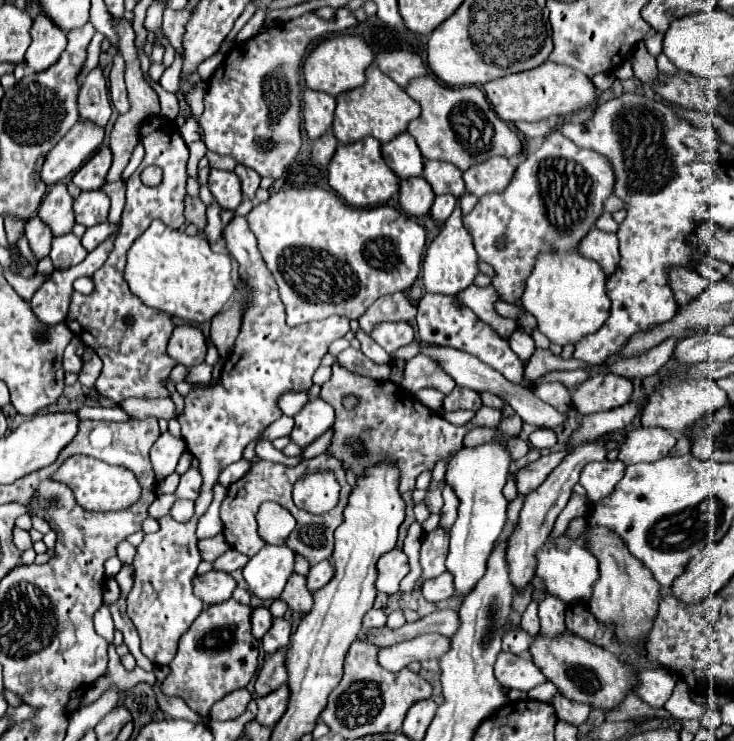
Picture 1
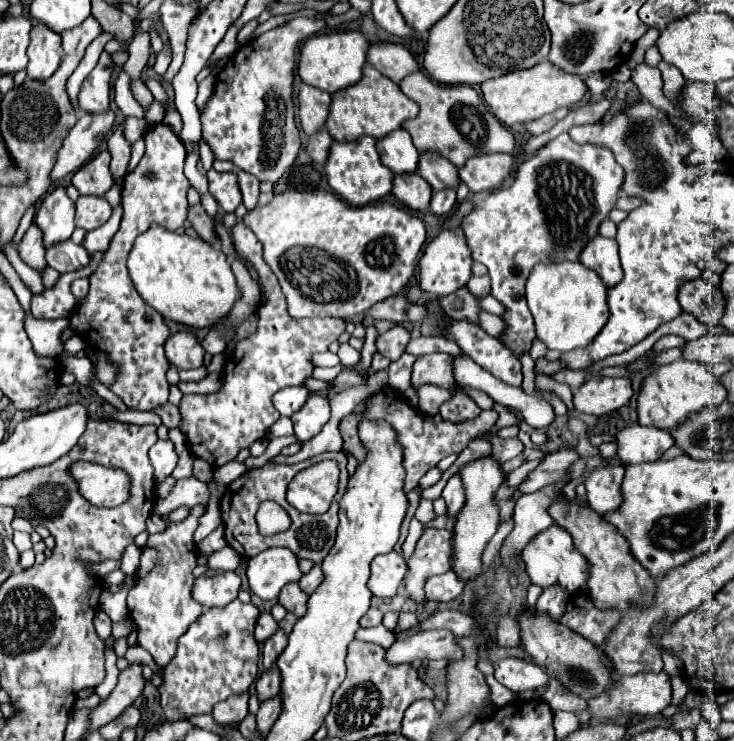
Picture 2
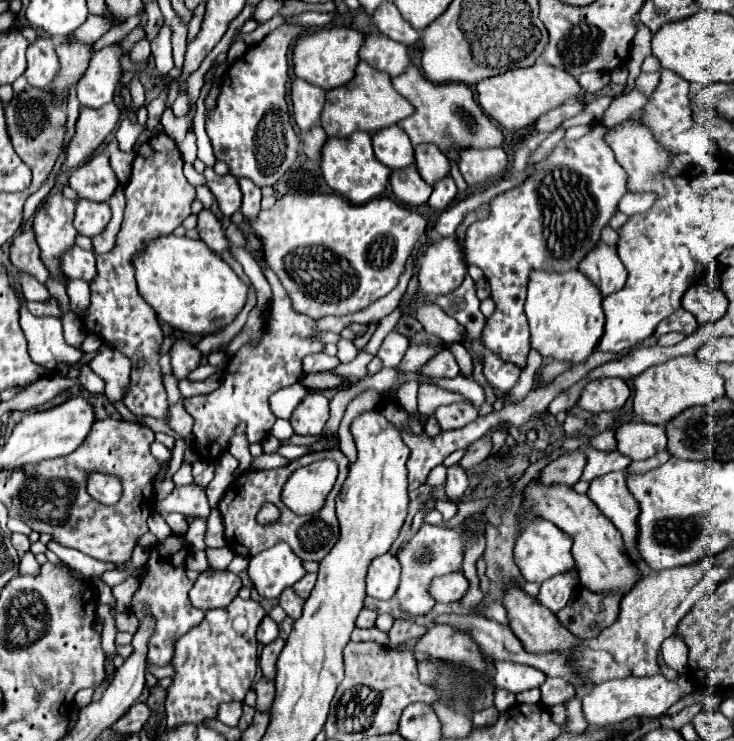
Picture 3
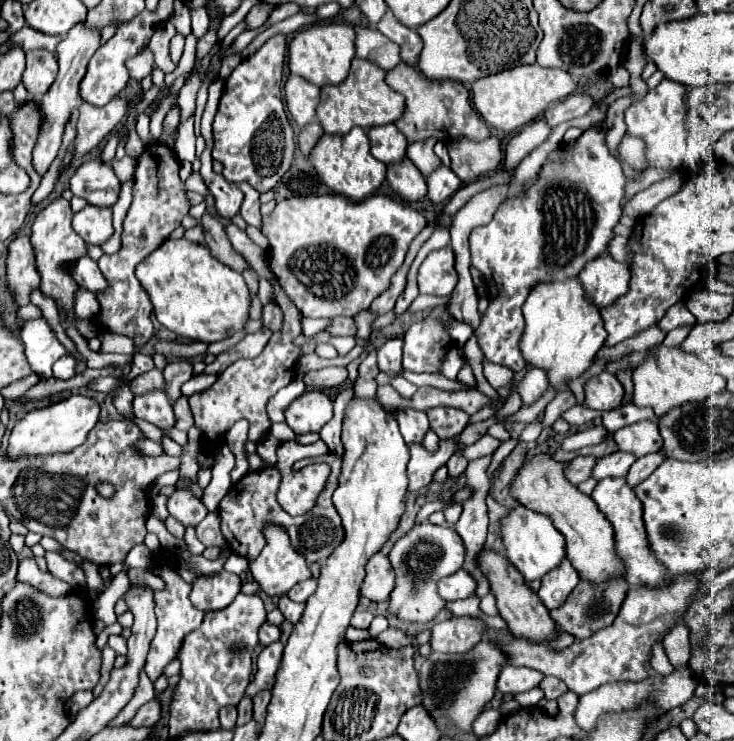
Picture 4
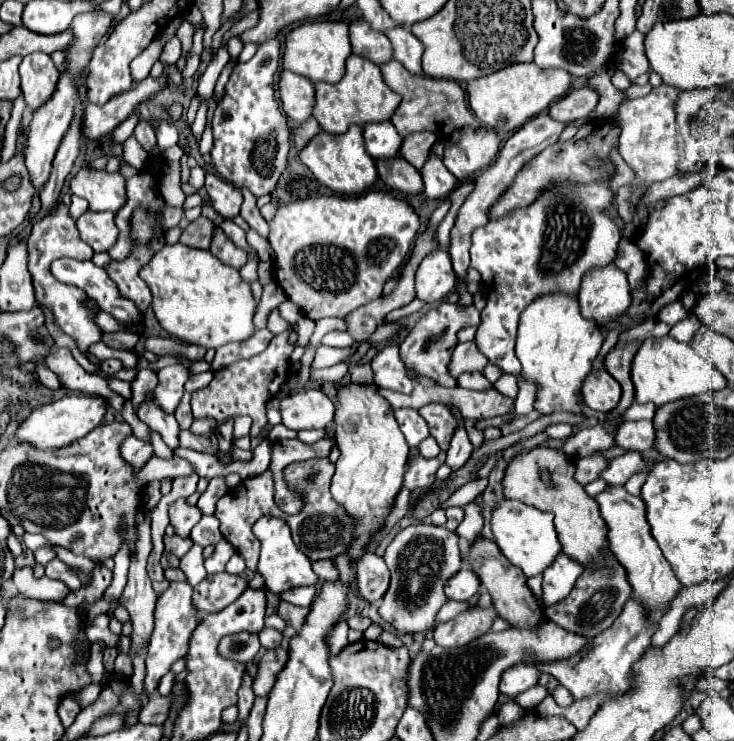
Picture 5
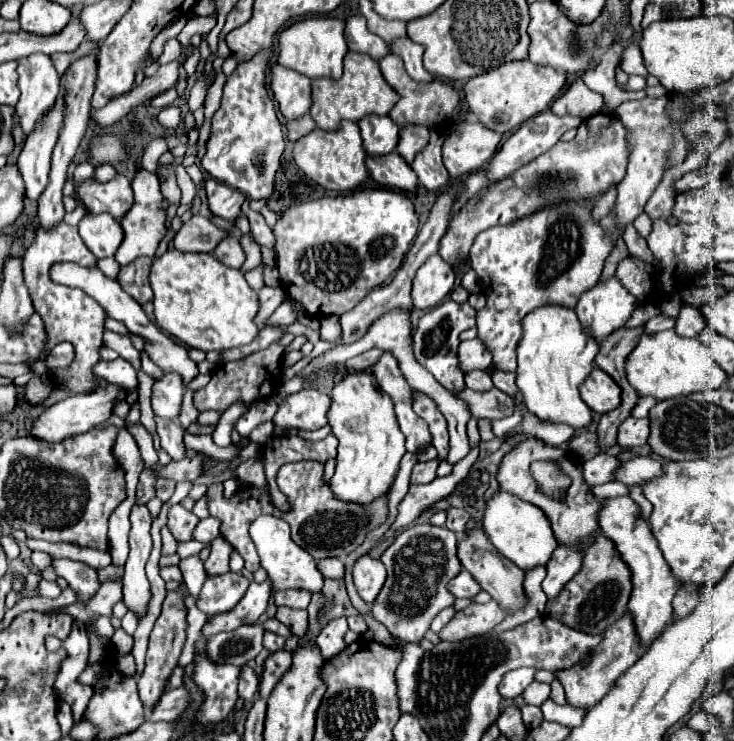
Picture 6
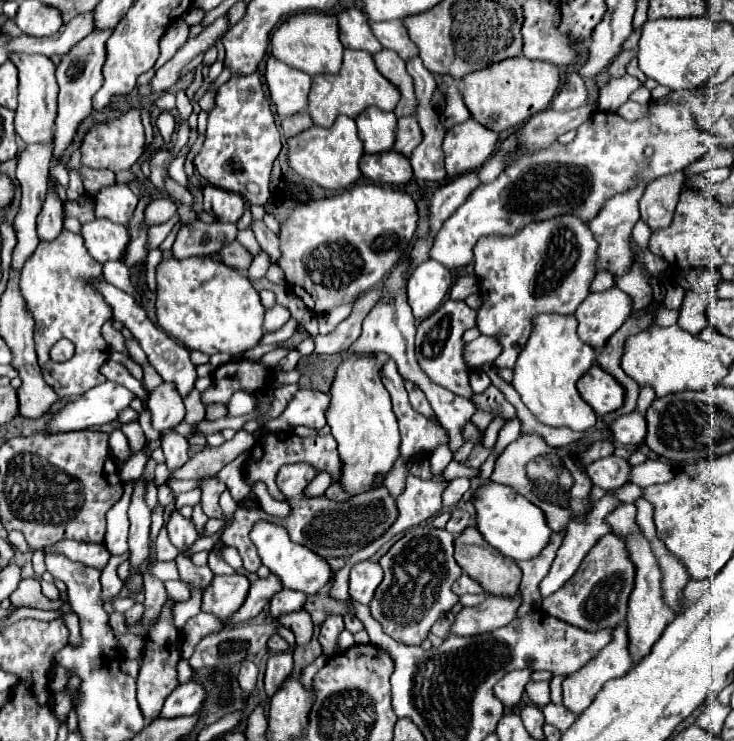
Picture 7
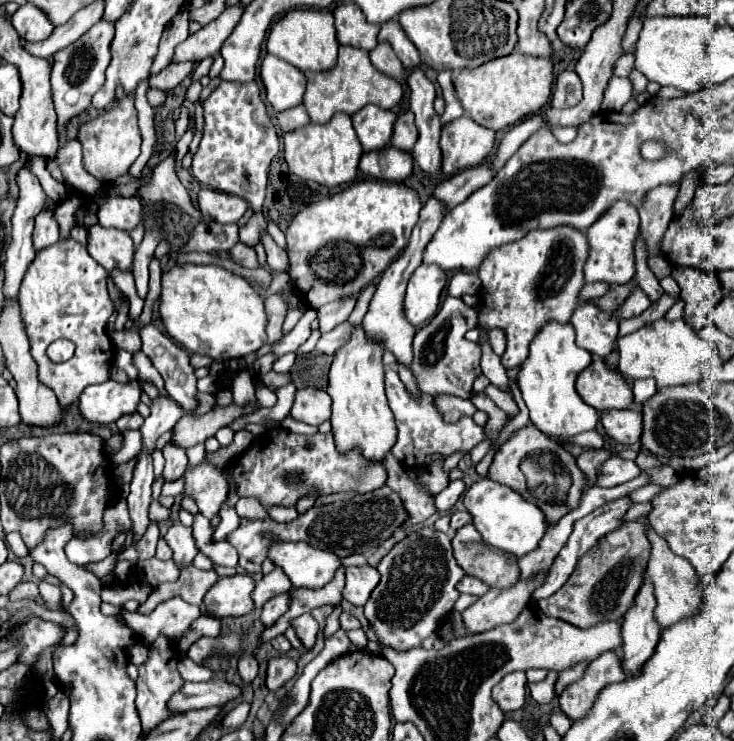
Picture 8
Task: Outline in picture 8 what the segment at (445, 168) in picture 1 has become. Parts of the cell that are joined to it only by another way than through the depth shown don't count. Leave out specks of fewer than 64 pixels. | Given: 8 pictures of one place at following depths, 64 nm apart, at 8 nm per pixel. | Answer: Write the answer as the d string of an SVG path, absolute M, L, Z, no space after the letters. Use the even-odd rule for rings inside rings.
M408 110L404 114L398 114L398 120L394 124L392 134L392 146L404 152L410 152L418 140L418 128L414 124L414 114Z

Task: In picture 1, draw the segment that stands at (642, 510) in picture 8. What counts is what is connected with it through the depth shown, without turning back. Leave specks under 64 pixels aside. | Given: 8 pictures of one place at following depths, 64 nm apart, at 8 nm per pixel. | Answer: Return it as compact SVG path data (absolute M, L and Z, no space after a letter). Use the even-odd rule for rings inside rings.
M588 462L580 472L580 484L586 490L586 496L592 504L598 504L604 496L608 496L618 480L624 476L624 464L616 462Z

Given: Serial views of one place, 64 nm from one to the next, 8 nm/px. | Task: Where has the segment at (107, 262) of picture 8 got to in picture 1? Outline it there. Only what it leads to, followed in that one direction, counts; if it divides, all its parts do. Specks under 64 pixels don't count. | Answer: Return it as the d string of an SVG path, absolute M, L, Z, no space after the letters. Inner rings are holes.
M102 190L82 192L82 194L74 200L76 220L78 220L80 224L84 224L86 228L90 228L90 226L94 226L94 224L106 222L108 210L110 210L110 198L108 198Z

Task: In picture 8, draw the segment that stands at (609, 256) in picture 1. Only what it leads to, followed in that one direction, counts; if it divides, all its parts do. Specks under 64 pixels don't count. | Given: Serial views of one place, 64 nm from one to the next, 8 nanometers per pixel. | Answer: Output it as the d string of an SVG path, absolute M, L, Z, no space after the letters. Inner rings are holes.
M586 302L576 308L570 318L576 330L576 344L586 348L596 356L610 356L616 336L618 336L618 320L612 312L600 310L596 304Z

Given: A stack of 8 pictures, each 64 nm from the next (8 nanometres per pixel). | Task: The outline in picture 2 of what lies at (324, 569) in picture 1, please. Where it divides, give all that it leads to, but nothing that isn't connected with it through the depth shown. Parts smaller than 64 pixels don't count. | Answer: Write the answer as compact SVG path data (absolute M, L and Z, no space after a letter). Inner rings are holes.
M314 566L308 574L304 574L302 578L300 578L300 588L304 590L304 592L308 592L308 594L312 594L318 586L320 586L320 582L324 580L324 572L322 572L322 566Z

